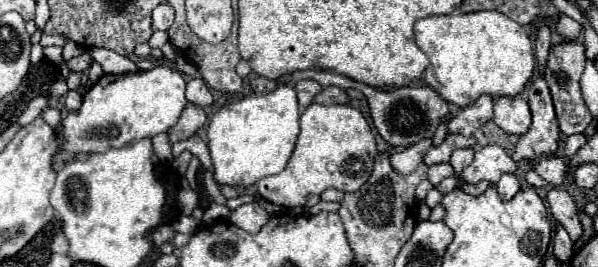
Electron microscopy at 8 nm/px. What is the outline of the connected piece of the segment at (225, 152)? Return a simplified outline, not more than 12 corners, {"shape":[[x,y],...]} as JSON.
{"shape":[[293,85],[221,107],[215,183],[251,187],[293,153]]}

